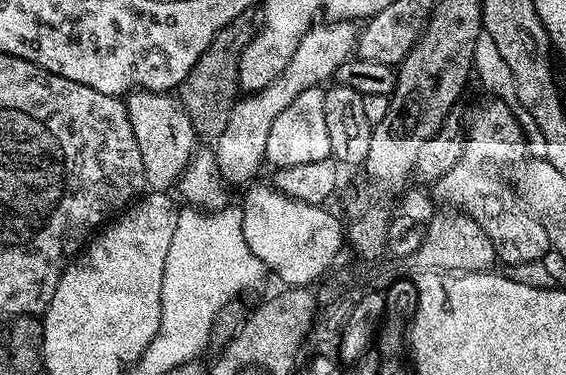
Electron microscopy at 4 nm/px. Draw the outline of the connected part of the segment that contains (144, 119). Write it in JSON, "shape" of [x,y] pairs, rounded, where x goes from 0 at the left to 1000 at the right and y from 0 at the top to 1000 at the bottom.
{"shape":[[[253,237],[231,245],[224,256],[223,283],[244,397],[251,408],[251,451],[258,461],[260,496],[269,509],[286,512],[309,501],[318,464],[325,459],[350,392],[350,363],[336,333],[329,291],[309,251]]]}

